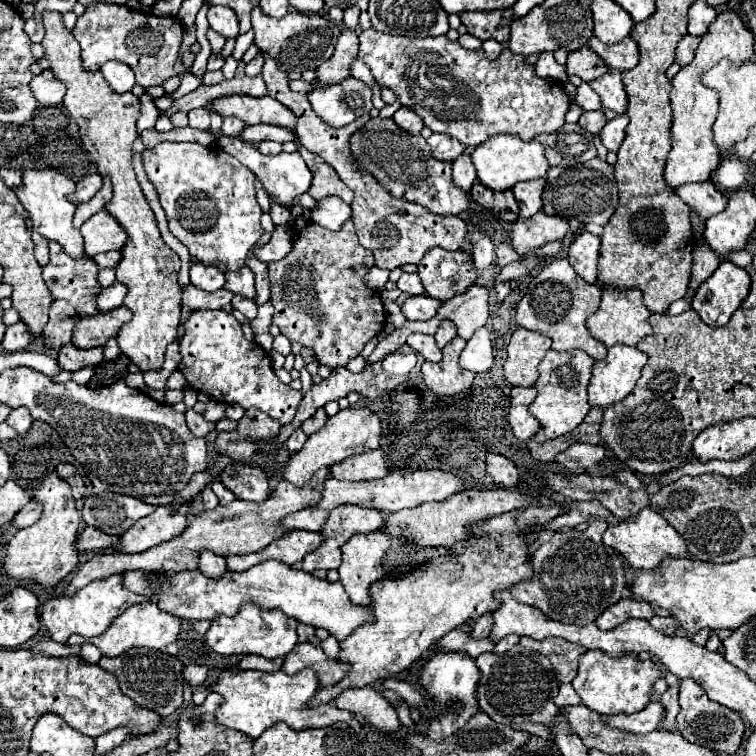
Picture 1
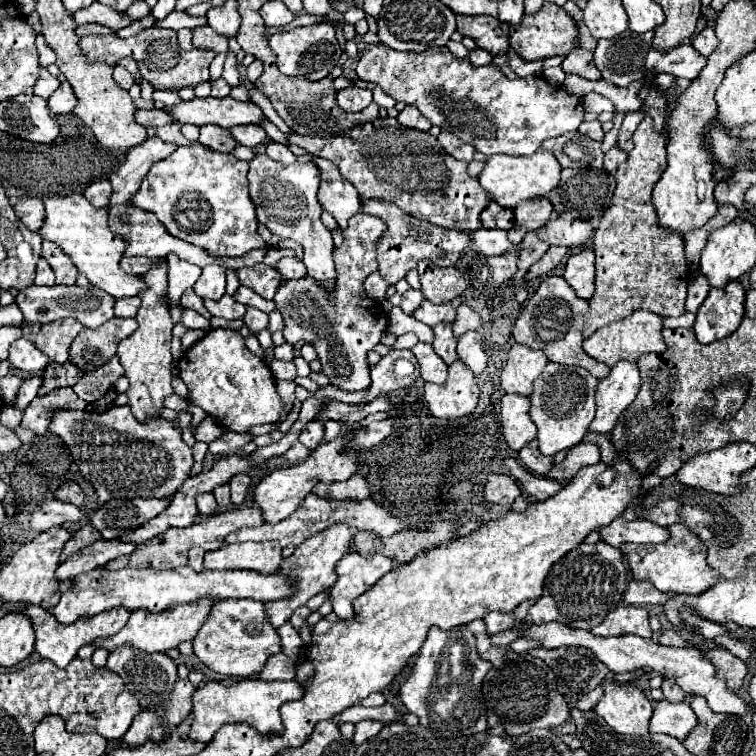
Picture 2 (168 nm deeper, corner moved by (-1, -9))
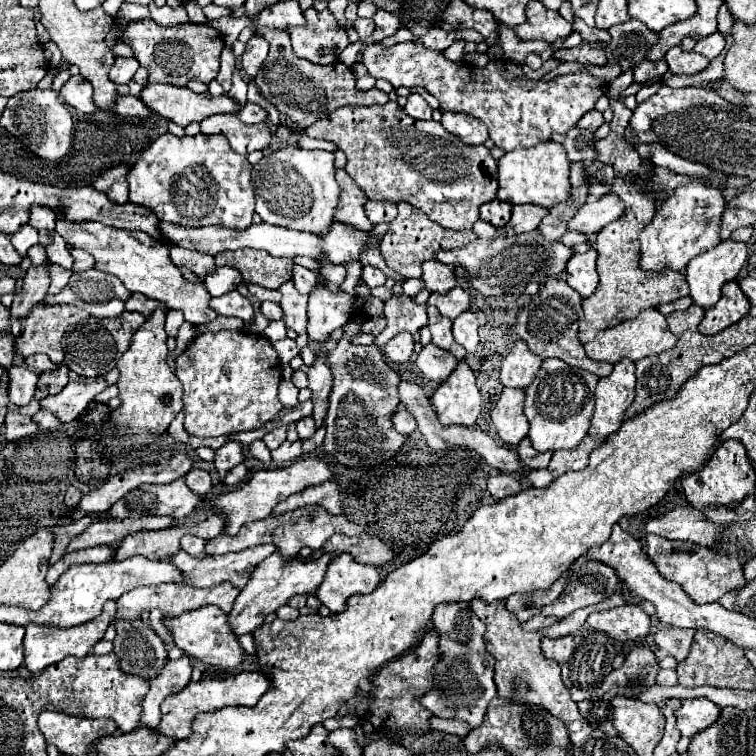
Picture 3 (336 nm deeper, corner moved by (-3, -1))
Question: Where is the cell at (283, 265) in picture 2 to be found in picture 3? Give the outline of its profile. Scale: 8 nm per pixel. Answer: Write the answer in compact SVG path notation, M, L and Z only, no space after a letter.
M295 265L293 269L293 281L295 281L295 287L299 293L303 295L309 295L311 293L311 287L317 285L317 273L301 267L301 265Z

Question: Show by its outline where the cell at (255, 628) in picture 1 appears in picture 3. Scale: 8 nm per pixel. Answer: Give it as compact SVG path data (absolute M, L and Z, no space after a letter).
M215 605L199 607L199 609L193 609L193 611L175 615L175 617L163 615L161 621L181 651L185 651L187 655L191 655L207 665L215 665L221 669L235 669L243 661L243 649L239 647L237 637L231 633L231 629L227 625L227 615Z

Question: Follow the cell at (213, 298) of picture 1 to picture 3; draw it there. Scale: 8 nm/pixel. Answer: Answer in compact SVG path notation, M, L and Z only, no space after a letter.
M229 291L217 299L211 299L211 307L219 313L219 315L231 315L231 317L239 317L245 323L249 323L253 319L253 305L249 303L247 297L243 297L239 291Z

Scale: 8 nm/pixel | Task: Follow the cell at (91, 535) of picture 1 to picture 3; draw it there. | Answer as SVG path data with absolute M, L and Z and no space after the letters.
M81 517L81 519L77 519L77 521L69 523L69 525L55 525L55 527L51 527L51 529L49 529L49 531L55 535L53 553L51 553L51 557L49 557L51 565L53 565L59 557L63 557L63 555L65 555L67 543L69 543L75 535L79 535L79 533L83 531L83 527L89 527L89 525L91 525L91 521L95 521L95 519L93 519L93 517Z

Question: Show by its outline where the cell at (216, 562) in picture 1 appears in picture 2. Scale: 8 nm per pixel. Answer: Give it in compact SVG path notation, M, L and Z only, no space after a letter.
M191 547L189 549L189 565L195 569L195 571L203 571L203 555L205 551L201 547Z

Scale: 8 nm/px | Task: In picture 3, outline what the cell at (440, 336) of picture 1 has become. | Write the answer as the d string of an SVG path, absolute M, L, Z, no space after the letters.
M431 313L429 315L429 331L433 335L433 343L445 351L451 351L459 361L465 357L465 349L455 343L453 333L451 333L451 319L443 319L441 313Z

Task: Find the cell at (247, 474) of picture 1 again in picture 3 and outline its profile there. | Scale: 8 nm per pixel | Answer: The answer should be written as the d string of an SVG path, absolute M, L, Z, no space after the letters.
M241 463L241 465L233 467L233 469L223 477L223 483L229 485L229 487L237 487L237 485L245 479L245 473L247 473L247 469L245 469L245 465Z

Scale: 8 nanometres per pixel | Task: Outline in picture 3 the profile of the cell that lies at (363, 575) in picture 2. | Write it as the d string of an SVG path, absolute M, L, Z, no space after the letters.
M347 553L331 559L327 567L325 579L315 591L315 597L329 607L331 613L341 613L345 609L345 601L355 593L371 593L381 581L377 567L361 565L351 559Z

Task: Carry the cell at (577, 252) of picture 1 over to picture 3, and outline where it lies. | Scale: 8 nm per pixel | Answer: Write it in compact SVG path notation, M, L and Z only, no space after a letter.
M589 249L585 253L575 253L567 263L567 285L575 289L583 299L591 297L599 285L595 263L597 263L595 249Z

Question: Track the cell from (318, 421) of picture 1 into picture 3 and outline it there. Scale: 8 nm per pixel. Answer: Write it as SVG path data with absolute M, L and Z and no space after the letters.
M313 417L299 419L297 425L295 425L295 429L297 429L297 433L299 433L301 439L309 439L315 433L315 421L313 421Z

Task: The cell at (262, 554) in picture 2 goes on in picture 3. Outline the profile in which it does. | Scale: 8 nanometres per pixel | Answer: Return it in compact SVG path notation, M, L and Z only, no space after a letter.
M261 545L241 553L227 553L227 555L203 557L203 559L195 559L179 551L175 557L169 557L169 561L177 569L183 569L183 573L187 573L189 587L211 587L229 581L235 587L243 589L253 569L263 559L267 559L273 553L273 549L275 549L273 545Z

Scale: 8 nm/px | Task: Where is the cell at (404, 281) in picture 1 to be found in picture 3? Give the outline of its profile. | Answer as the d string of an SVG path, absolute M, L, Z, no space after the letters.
M393 297L385 303L384 316L387 321L383 333L375 339L379 347L383 347L393 335L408 331L412 334L427 325L427 311L425 307L417 305L411 297Z

